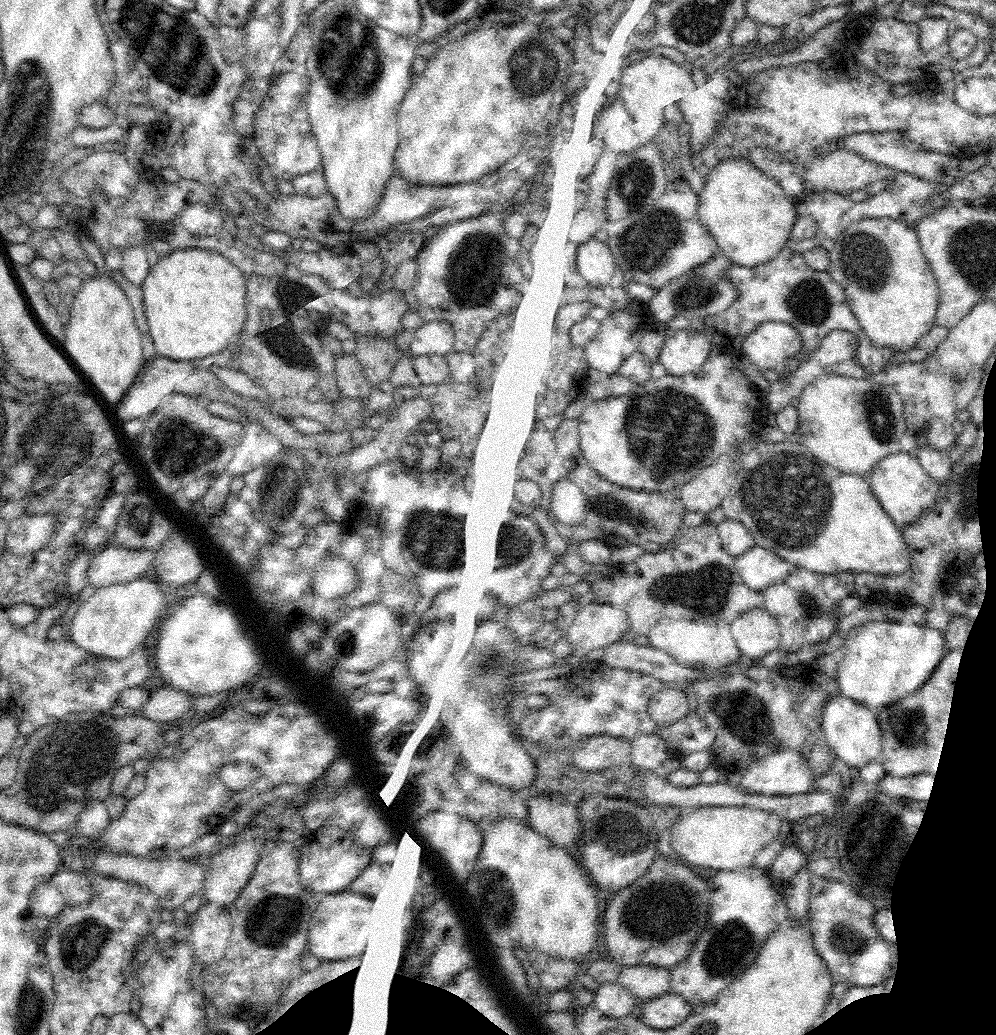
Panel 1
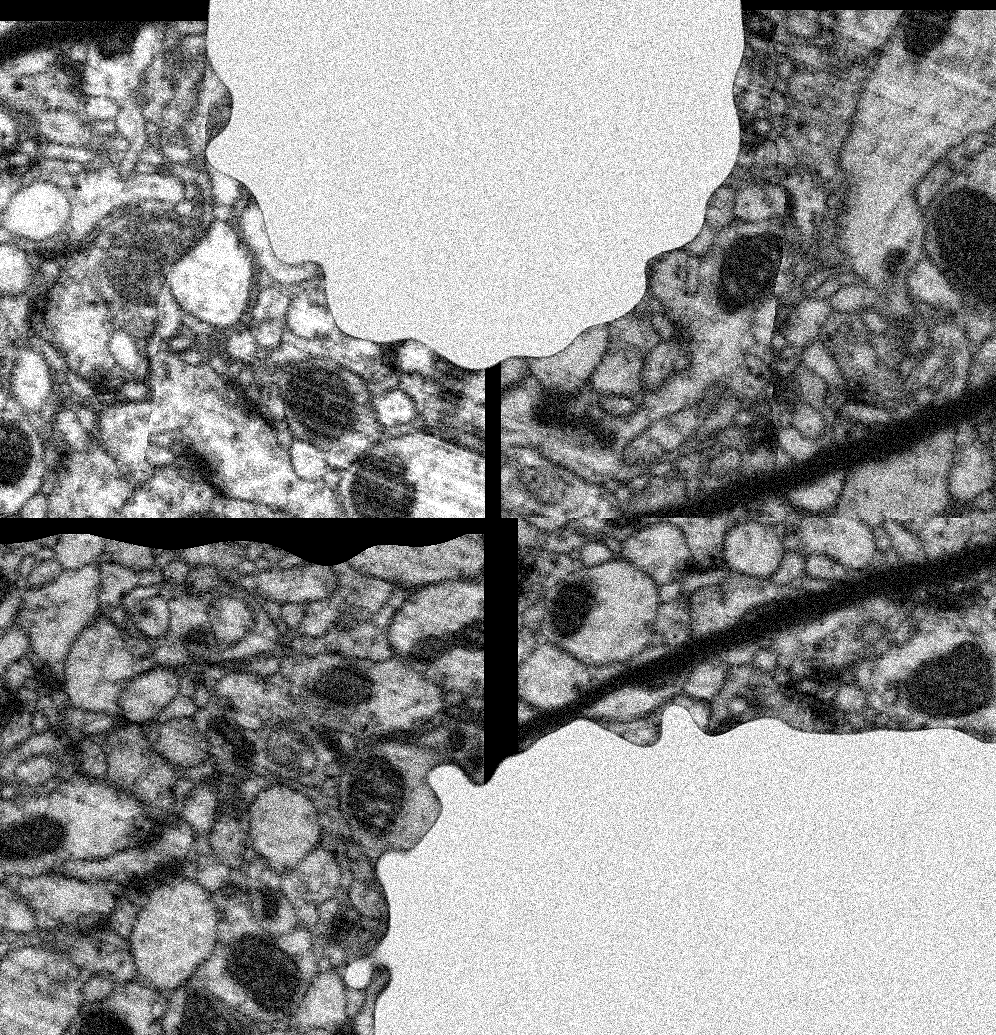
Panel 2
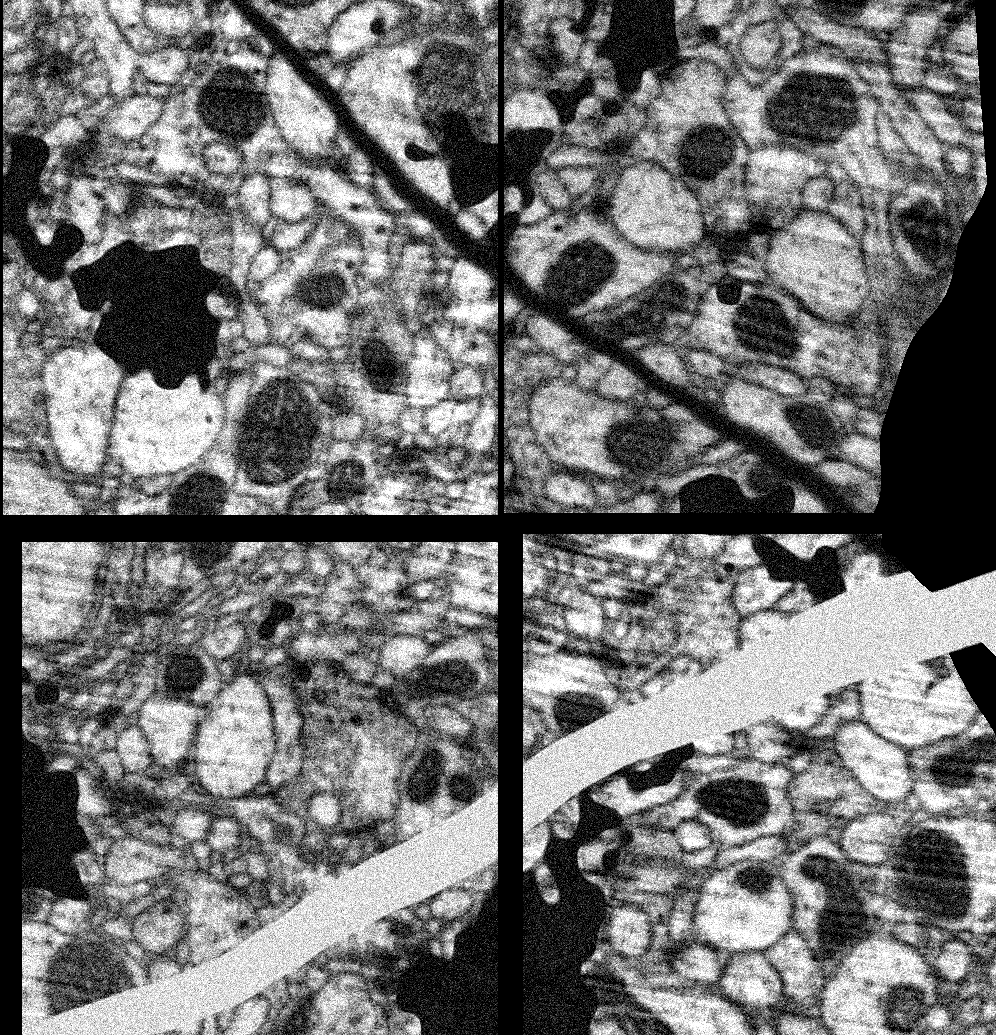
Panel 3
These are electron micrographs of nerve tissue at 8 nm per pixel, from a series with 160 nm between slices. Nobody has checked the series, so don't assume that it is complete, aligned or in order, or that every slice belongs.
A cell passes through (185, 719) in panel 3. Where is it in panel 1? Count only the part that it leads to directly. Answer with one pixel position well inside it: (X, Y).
(110, 625)

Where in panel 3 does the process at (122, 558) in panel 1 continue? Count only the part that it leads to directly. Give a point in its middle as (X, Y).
(134, 752)

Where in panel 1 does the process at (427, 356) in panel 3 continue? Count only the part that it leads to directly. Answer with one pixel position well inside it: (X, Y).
(434, 339)

